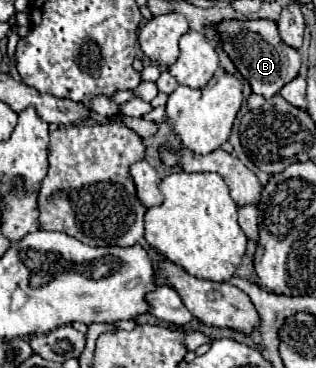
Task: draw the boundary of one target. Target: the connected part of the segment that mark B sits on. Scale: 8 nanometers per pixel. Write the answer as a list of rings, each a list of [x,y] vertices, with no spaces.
[[[266,19],[258,21],[230,21],[218,27],[218,33],[224,41],[224,51],[234,59],[238,71],[250,81],[252,91],[266,99],[274,97],[286,83],[298,77],[300,57],[296,51],[286,51],[286,43],[282,43],[278,29],[274,23]]]

